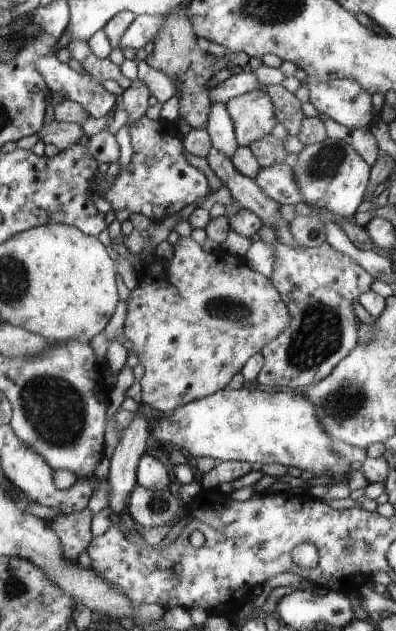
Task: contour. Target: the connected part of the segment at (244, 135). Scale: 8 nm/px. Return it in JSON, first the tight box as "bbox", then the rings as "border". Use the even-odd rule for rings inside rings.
{"bbox":[225,90,278,147],"border":[[[265,90],[246,92],[228,100],[225,106],[239,146],[248,147],[276,128],[278,121],[274,104]]]}

